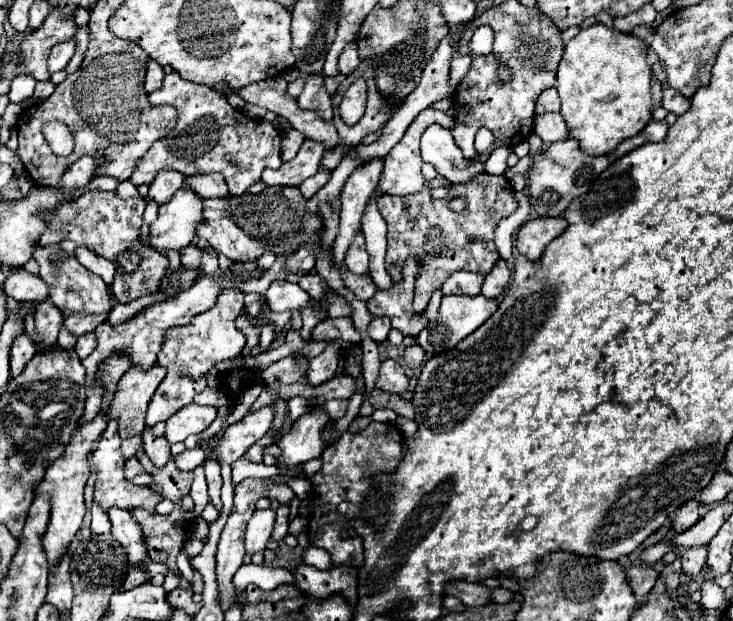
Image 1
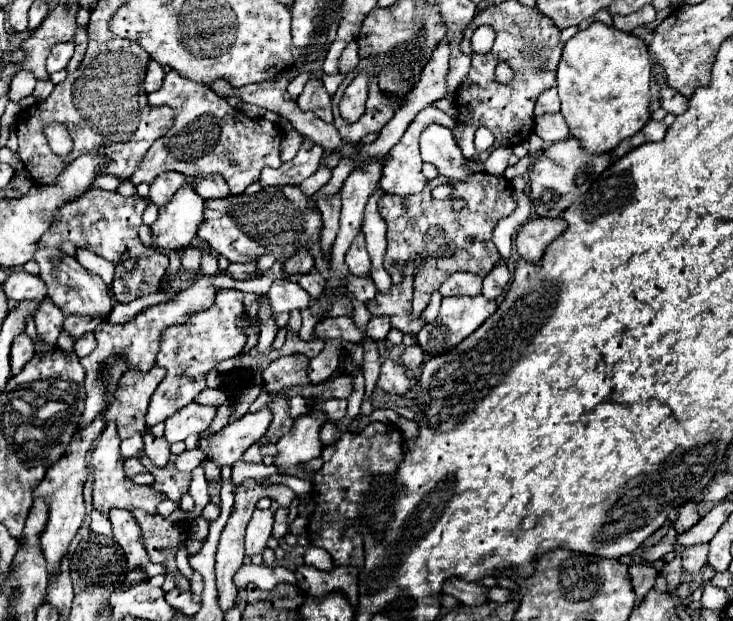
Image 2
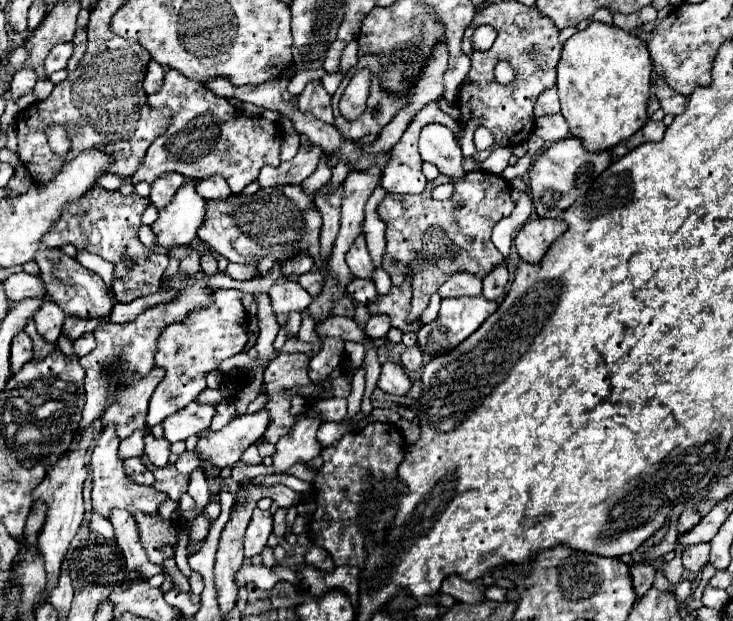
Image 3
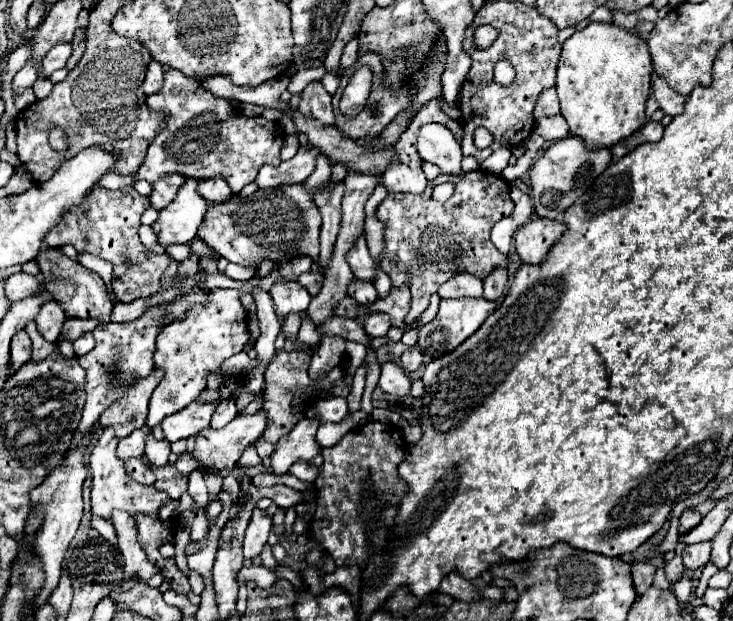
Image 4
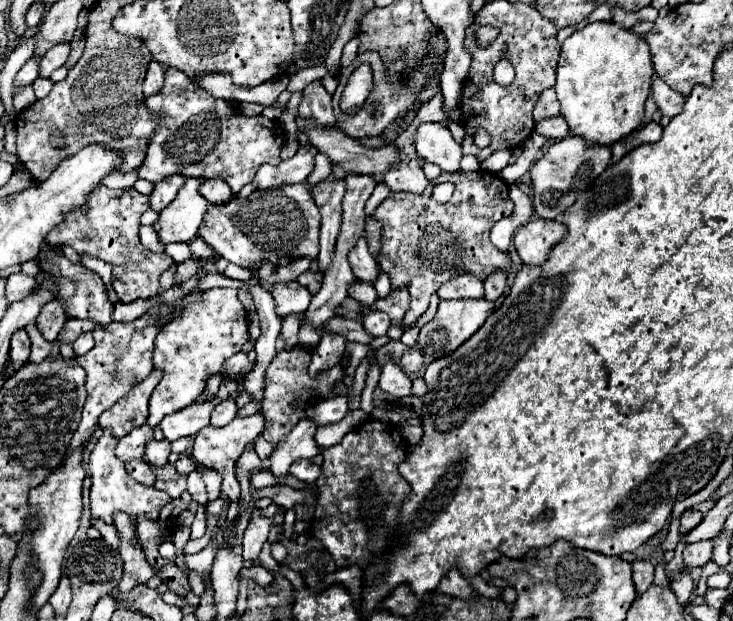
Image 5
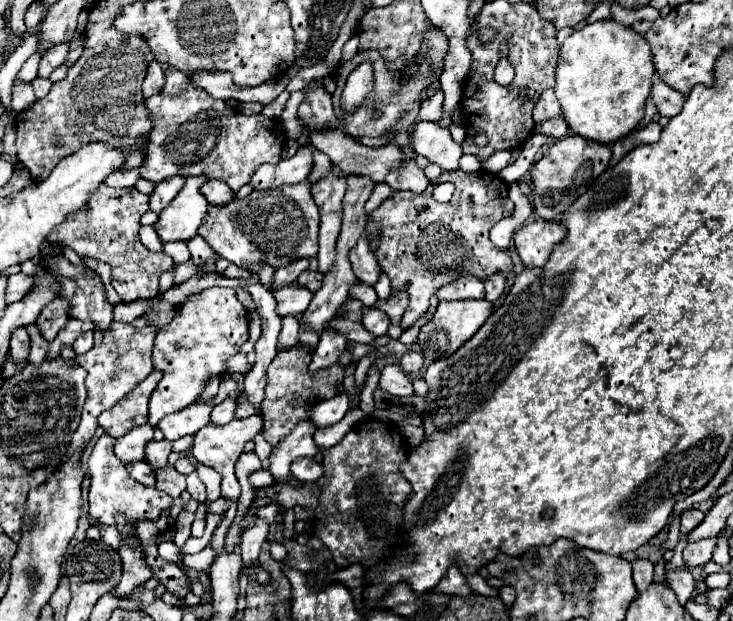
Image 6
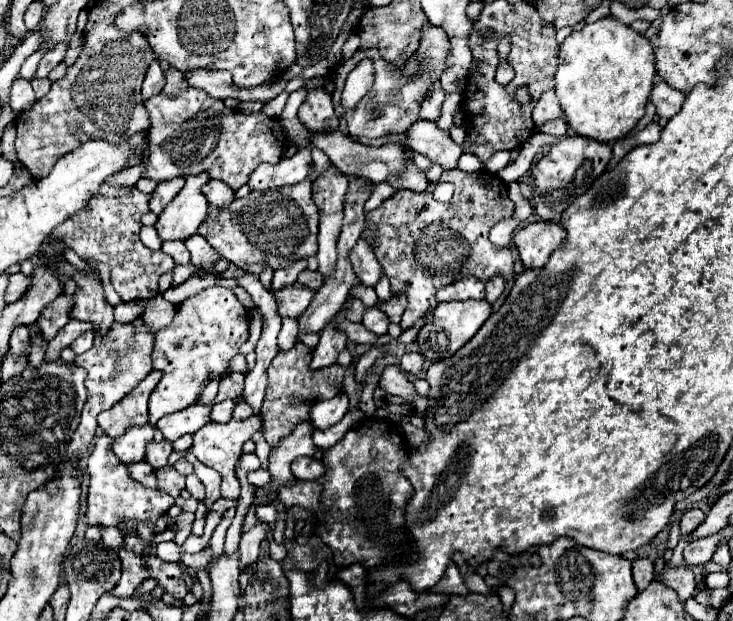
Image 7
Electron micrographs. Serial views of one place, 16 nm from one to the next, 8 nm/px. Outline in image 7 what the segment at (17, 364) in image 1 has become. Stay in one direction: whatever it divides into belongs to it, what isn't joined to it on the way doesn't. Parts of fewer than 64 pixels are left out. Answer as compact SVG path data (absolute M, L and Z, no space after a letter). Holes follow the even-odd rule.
M16 326L12 336L10 336L10 350L12 350L12 354L14 356L26 356L28 340L30 340L28 326Z

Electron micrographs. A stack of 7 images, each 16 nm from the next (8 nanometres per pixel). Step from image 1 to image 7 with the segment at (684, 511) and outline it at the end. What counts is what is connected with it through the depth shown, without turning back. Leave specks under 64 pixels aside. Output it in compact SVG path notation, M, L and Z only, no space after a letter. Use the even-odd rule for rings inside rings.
M692 508L692 510L688 510L684 516L682 516L682 520L680 520L680 530L682 530L682 536L684 538L688 538L702 522L704 522L704 512L700 510L700 508Z

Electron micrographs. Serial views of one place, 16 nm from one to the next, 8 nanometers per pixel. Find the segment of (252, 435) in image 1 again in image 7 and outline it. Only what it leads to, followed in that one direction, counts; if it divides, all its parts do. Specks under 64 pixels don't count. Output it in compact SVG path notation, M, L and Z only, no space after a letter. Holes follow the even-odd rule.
M250 416L248 420L242 420L242 422L236 422L236 420L230 420L230 422L226 422L226 424L208 422L204 428L200 428L200 430L194 434L194 444L192 444L194 456L196 456L202 464L206 464L206 466L210 466L210 468L214 468L214 470L218 470L218 472L222 474L220 485L222 497L238 498L238 496L240 496L240 482L236 476L232 476L232 474L234 474L234 466L236 466L236 462L238 462L238 458L240 458L240 454L242 454L242 444L244 444L246 440L250 440L252 434L254 434L256 430L260 430L260 426L262 426L260 418Z

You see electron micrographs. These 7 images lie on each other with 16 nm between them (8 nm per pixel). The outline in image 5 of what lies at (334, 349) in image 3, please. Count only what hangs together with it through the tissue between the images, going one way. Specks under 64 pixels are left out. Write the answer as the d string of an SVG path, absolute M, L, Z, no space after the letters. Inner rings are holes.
M324 332L320 338L320 344L316 346L314 354L312 354L312 362L310 362L310 372L312 376L316 376L322 370L332 368L334 364L338 364L342 352L346 350L346 340L340 334L332 334L332 332Z

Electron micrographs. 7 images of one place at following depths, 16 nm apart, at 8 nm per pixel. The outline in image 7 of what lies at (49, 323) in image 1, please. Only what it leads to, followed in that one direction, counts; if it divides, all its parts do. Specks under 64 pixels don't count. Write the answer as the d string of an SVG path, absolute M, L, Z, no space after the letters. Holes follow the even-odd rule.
M60 294L52 304L48 304L44 308L44 312L40 314L40 320L36 320L36 324L40 326L46 340L52 340L56 336L56 332L70 320L72 306L74 306L72 296Z

